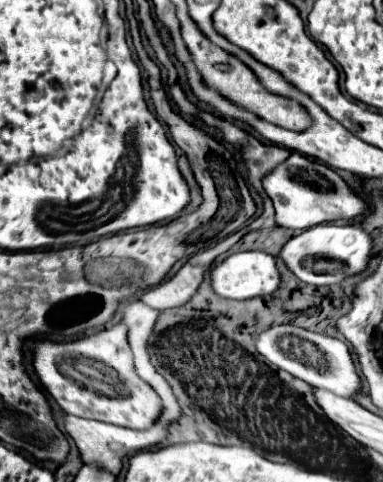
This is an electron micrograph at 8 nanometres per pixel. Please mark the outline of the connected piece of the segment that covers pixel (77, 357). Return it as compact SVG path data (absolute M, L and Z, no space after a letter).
M122 323L76 341L36 341L32 367L42 389L66 411L130 429L148 429L160 415L158 395L136 377Z

